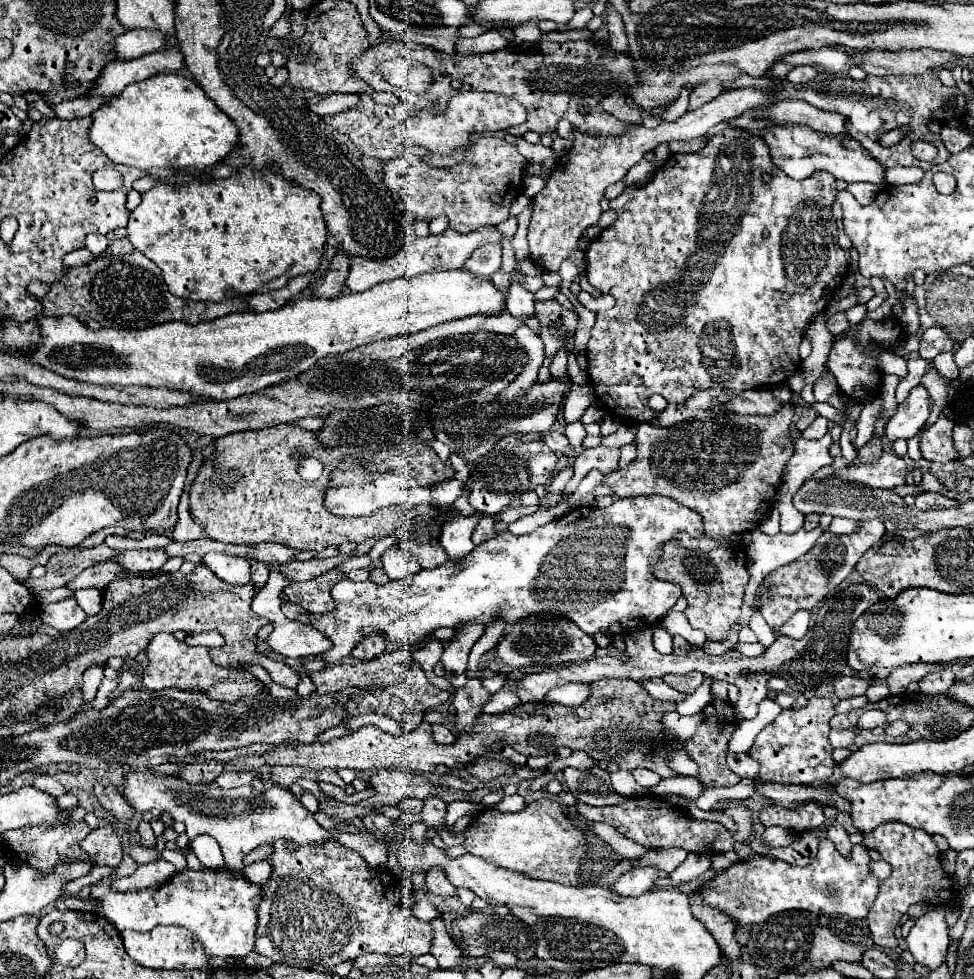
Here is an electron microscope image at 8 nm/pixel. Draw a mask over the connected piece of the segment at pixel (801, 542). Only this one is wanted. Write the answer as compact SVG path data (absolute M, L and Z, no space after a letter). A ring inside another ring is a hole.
M816 527L812 531L800 529L792 535L778 533L774 537L768 537L768 535L764 535L756 529L752 533L752 545L750 545L748 555L746 555L746 567L748 567L748 573L750 573L750 583L746 585L744 601L746 603L756 603L754 593L758 591L762 579L770 571L802 557L816 543L816 539L822 533L824 533L824 529Z

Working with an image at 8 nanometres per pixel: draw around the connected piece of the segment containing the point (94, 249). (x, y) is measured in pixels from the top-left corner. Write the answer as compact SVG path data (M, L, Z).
M90 233L86 237L86 249L92 253L92 255L102 255L108 247L108 239L104 235L98 235L98 233Z

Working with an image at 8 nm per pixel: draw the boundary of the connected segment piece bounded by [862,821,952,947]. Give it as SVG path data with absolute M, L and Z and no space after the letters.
M882 823L876 829L862 833L864 847L876 849L884 861L892 865L892 875L886 881L880 881L880 893L868 913L868 927L872 933L872 939L876 947L896 947L898 939L894 935L902 915L908 911L912 903L924 901L924 903L948 903L952 897L950 889L944 889L952 885L950 875L944 873L940 865L940 851L936 843L932 841L932 835L928 835L922 829L914 829L906 823Z

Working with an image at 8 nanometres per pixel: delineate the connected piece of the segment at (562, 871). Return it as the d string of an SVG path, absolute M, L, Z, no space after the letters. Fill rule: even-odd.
M528 803L526 809L518 813L502 813L494 809L482 811L482 817L476 817L466 829L464 847L468 853L482 857L488 863L524 873L532 879L582 885L578 875L588 845L584 833L562 813L560 803Z

